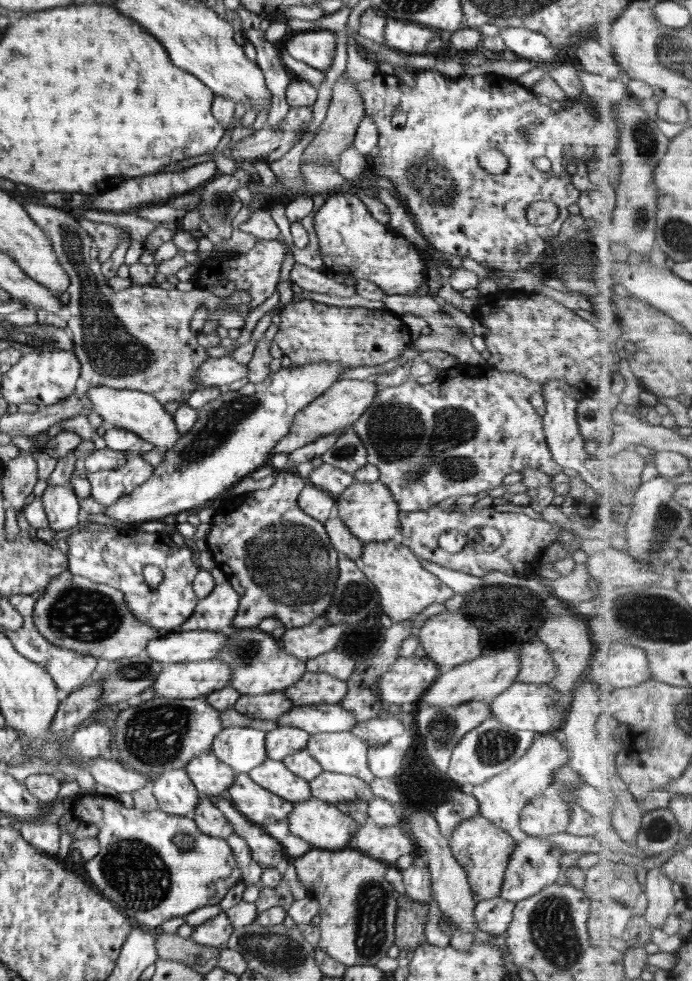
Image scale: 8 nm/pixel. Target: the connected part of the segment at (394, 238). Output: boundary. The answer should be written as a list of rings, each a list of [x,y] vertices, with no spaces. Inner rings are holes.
[[[354,194],[327,196],[314,215],[314,230],[319,240],[323,264],[331,273],[342,273],[379,286],[386,295],[413,296],[426,282],[426,259],[422,251],[382,224]]]

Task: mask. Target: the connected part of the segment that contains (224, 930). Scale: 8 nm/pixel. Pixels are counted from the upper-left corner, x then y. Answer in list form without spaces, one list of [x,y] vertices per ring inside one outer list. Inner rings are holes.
[[[223,910],[213,919],[208,919],[199,926],[193,927],[191,939],[201,945],[222,948],[232,932],[234,932],[234,927]]]

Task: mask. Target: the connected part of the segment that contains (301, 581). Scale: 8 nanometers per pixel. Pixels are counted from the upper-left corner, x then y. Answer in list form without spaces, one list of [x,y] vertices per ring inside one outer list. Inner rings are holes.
[[[294,470],[277,472],[270,488],[243,490],[214,515],[206,543],[216,567],[222,570],[239,596],[232,627],[250,629],[258,627],[264,618],[278,618],[286,630],[301,628],[319,621],[328,610],[339,578],[338,553],[332,547],[325,526],[298,507],[298,496],[306,484],[306,479]]]

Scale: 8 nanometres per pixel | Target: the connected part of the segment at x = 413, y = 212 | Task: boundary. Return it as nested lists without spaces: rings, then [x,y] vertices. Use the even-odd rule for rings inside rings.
[[[425,69],[416,74],[413,88],[396,76],[376,73],[369,80],[358,81],[356,90],[364,100],[366,115],[371,116],[379,132],[376,153],[368,158],[370,170],[394,183],[398,191],[396,196],[406,202],[406,210],[426,238],[429,249],[438,255],[447,253],[472,258],[487,269],[515,271],[543,262],[544,252],[548,249],[544,236],[559,234],[562,222],[575,209],[580,195],[571,176],[564,172],[562,162],[567,159],[590,161],[612,157],[619,155],[622,145],[623,124],[616,109],[596,110],[589,100],[584,99],[573,103],[570,108],[554,111],[551,106],[540,104],[535,94],[518,82],[485,69],[469,71],[456,80]],[[402,111],[406,114],[406,124],[396,128],[390,123],[392,115]],[[519,128],[525,128],[529,135],[520,135]],[[490,148],[497,148],[508,159],[506,174],[494,176],[480,168],[478,155]],[[538,157],[550,159],[550,172],[540,172],[534,167],[533,160]],[[538,200],[551,200],[559,208],[559,215],[551,224],[532,225],[526,219],[526,208]],[[522,244],[527,246],[527,251],[517,253],[516,249]]]

